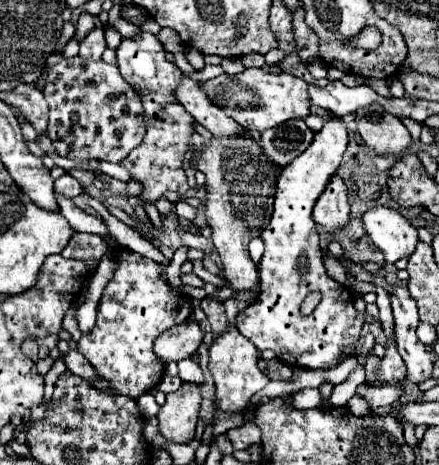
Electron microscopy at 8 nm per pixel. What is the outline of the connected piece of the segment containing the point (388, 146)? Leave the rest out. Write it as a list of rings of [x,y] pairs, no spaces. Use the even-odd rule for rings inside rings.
[[[380,104],[358,108],[356,122],[362,140],[376,154],[402,154],[412,142],[410,132],[400,118],[386,112]]]

